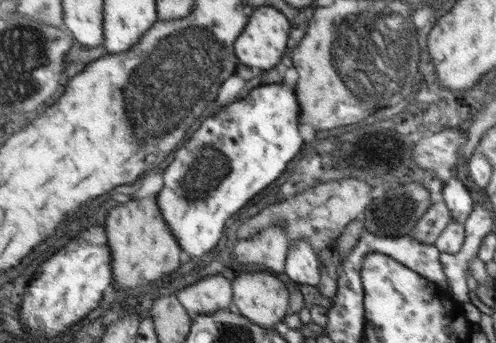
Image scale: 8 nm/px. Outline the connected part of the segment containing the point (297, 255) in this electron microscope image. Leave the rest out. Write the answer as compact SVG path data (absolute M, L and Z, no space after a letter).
M298 239L287 249L284 274L290 278L290 281L312 287L318 286L320 282L319 260L313 249L304 239Z

